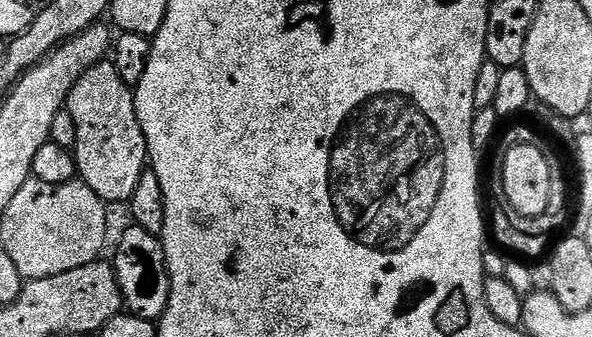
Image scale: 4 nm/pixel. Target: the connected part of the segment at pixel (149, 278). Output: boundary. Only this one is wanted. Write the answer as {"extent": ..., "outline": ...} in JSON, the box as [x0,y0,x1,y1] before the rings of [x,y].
{"extent":[114,226,170,321],"outline":[[[128,226],[116,244],[114,267],[124,308],[138,318],[159,321],[170,302],[170,274],[166,270],[166,254],[159,236],[135,226]]]}

